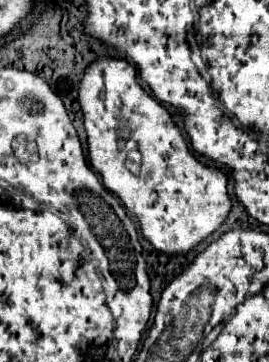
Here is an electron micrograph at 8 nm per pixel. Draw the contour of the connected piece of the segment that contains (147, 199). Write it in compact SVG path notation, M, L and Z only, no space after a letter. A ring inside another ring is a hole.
M99 59L85 69L79 89L79 103L85 115L87 145L93 169L103 177L103 185L115 193L131 211L139 223L145 239L163 253L187 253L201 239L209 237L225 219L231 209L231 199L227 195L227 173L217 167L207 167L191 155L181 137L179 127L171 121L169 111L135 81L137 73L133 65L125 59ZM129 151L141 153L141 167L137 173L129 171L125 161Z

